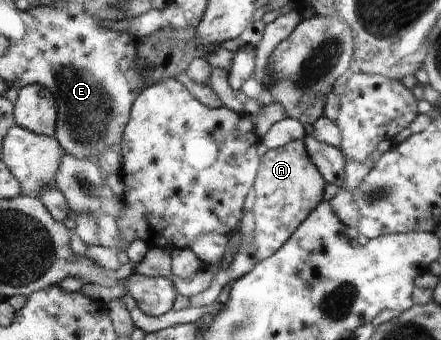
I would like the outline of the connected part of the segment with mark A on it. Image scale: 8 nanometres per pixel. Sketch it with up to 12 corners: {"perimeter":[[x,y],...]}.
{"perimeter":[[303,141],[260,158],[258,261],[323,201],[326,180]]}

